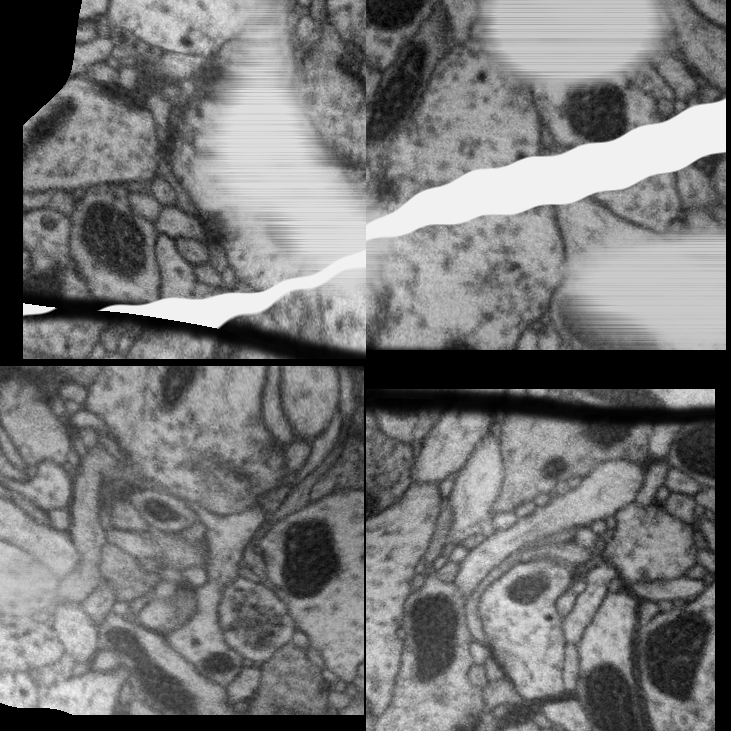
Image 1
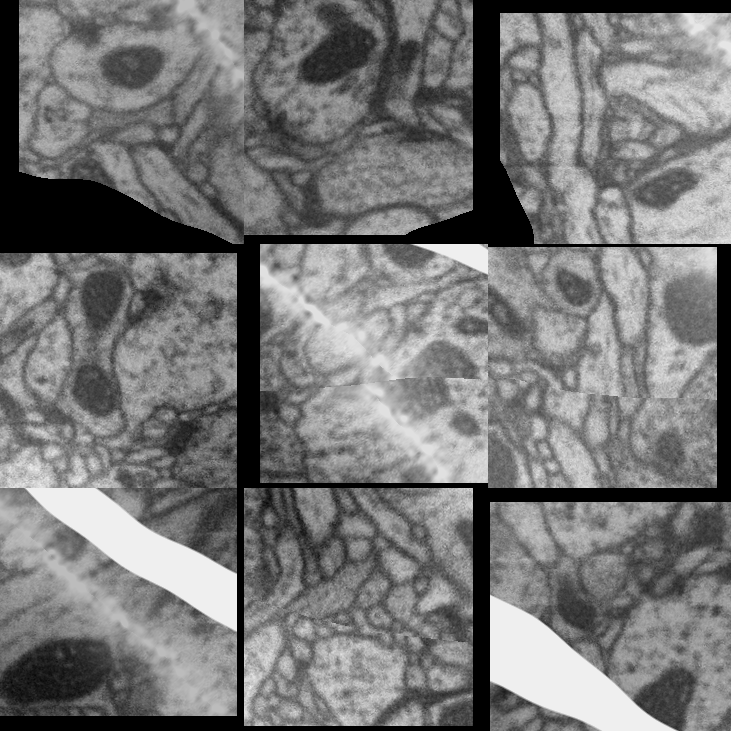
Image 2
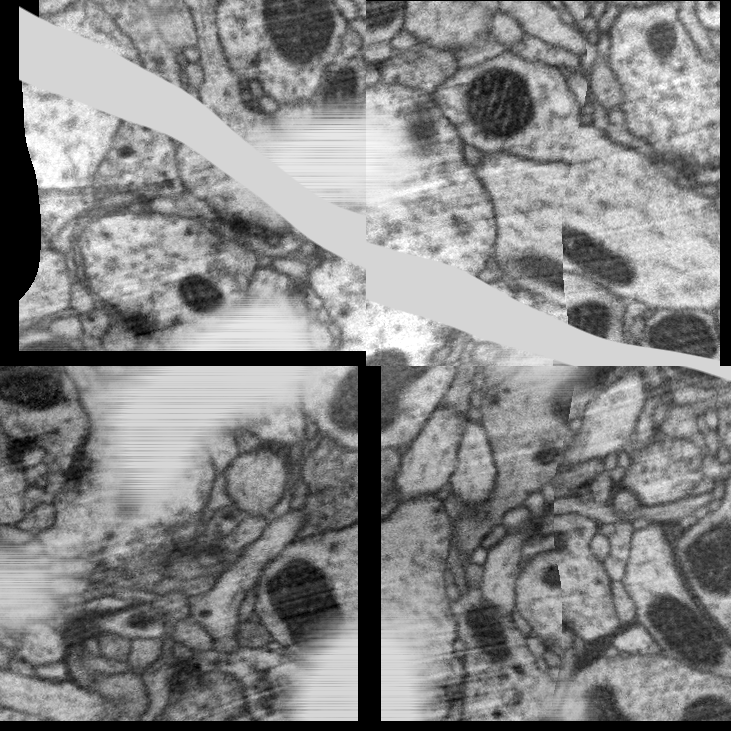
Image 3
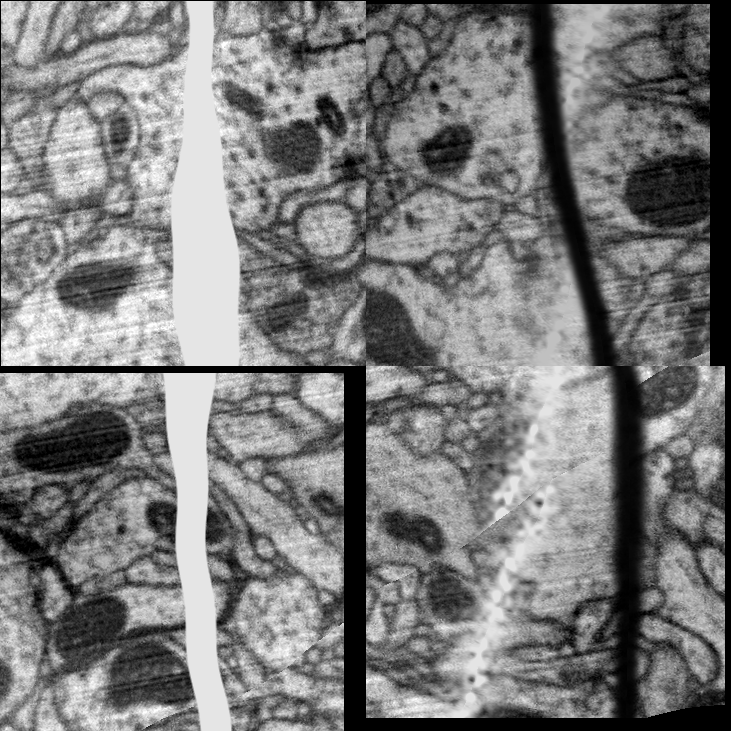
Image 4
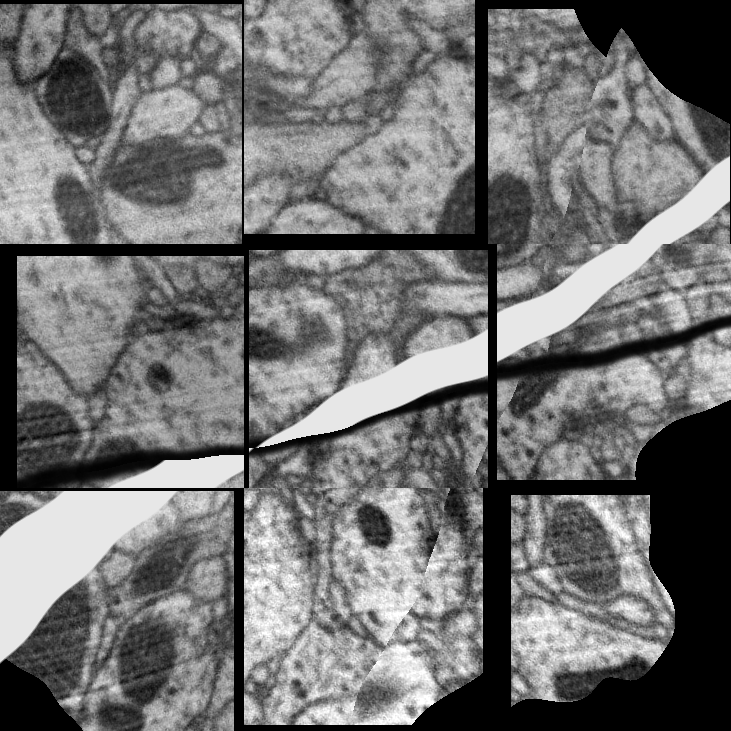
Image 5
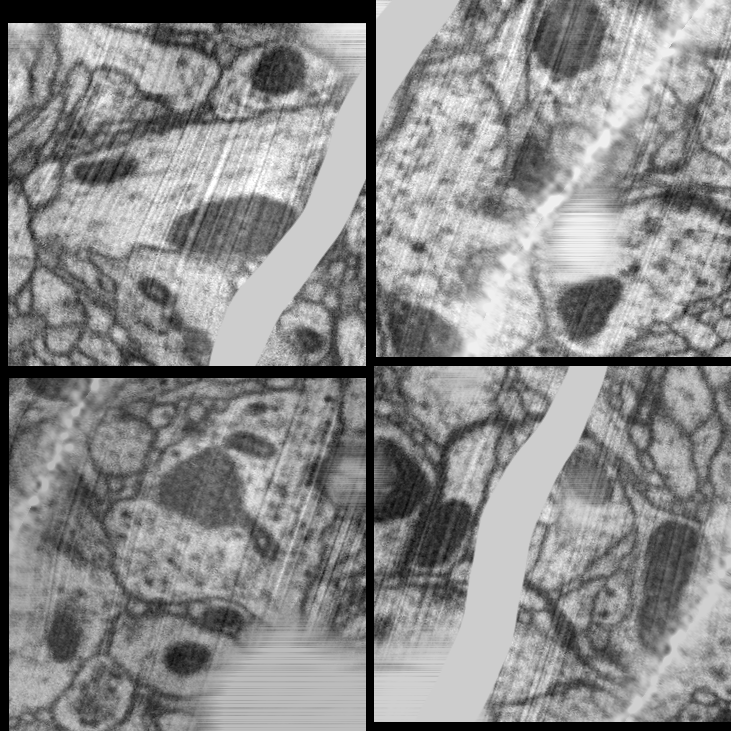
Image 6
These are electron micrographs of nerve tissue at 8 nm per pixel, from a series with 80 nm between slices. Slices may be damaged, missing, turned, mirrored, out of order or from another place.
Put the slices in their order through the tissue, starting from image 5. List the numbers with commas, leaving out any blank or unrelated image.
5, 3, 1, 4, 6, 2

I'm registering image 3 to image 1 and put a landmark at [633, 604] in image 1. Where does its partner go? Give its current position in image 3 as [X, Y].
[660, 529]

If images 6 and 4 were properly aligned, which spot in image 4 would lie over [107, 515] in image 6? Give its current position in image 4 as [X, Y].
[264, 237]

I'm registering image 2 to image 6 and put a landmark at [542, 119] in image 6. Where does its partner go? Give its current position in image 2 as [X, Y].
[569, 544]

